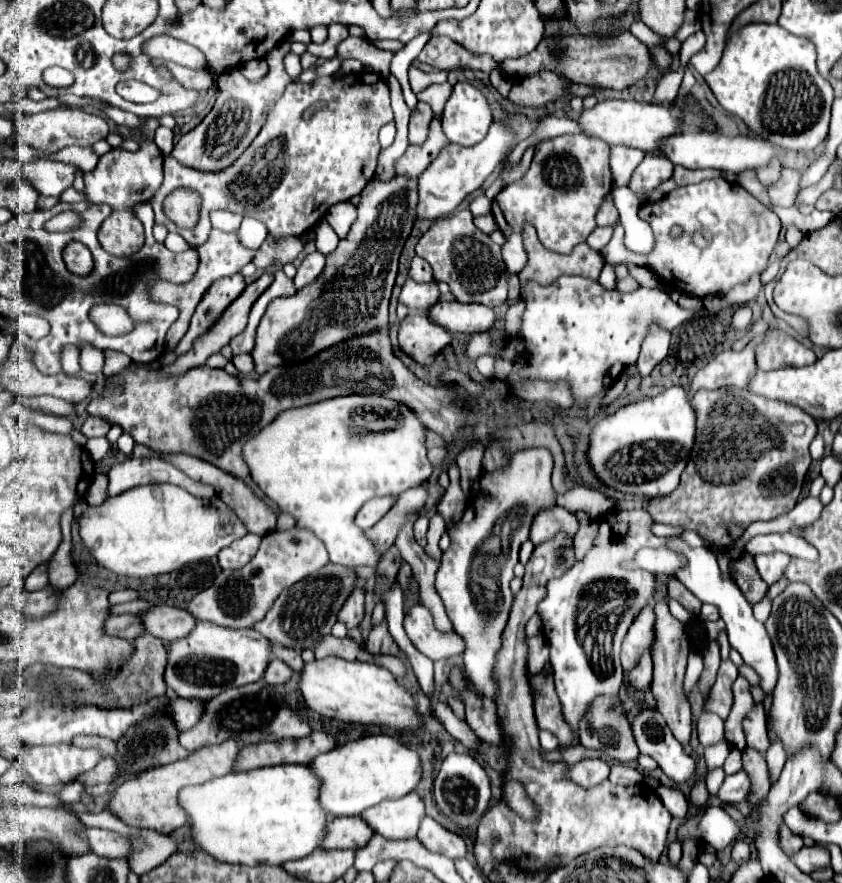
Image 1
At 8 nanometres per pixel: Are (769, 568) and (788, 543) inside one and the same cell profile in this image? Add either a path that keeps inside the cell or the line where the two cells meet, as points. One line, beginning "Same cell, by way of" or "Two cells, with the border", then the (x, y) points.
Two cells, with the border (754, 559), (756, 556), (759, 556), (760, 554), (769, 554), (774, 552), (783, 552), (784, 554), (789, 554), (791, 557)

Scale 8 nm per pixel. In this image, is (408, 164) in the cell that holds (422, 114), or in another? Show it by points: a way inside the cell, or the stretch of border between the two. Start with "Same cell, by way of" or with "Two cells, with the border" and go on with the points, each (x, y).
Two cells, with the border (409, 144), (424, 143), (424, 140), (426, 140), (426, 138), (428, 137), (429, 125), (434, 116)

